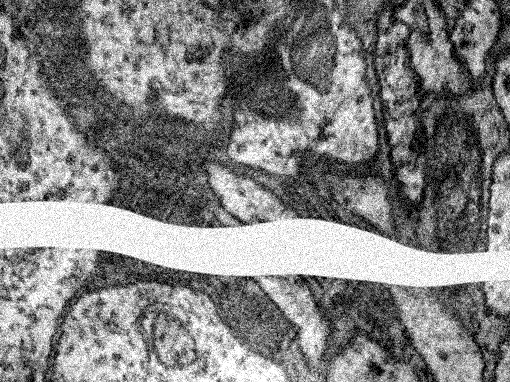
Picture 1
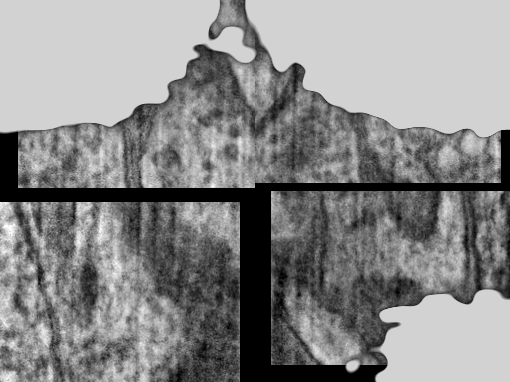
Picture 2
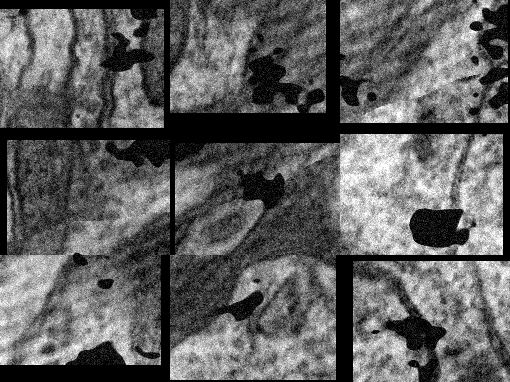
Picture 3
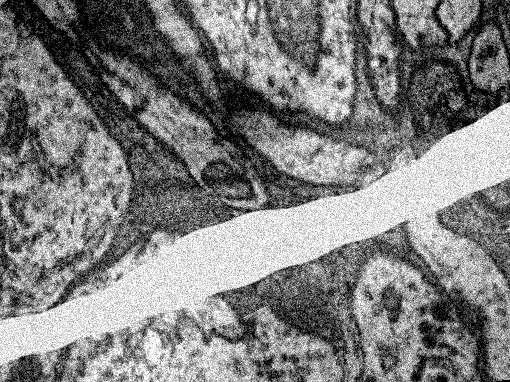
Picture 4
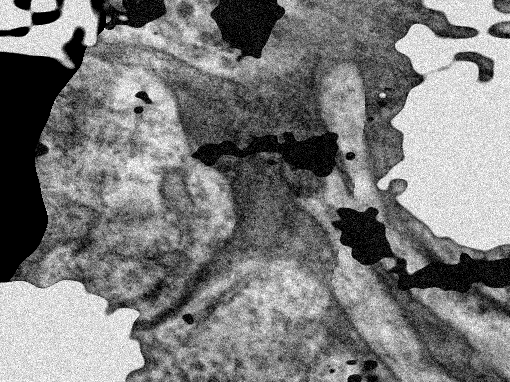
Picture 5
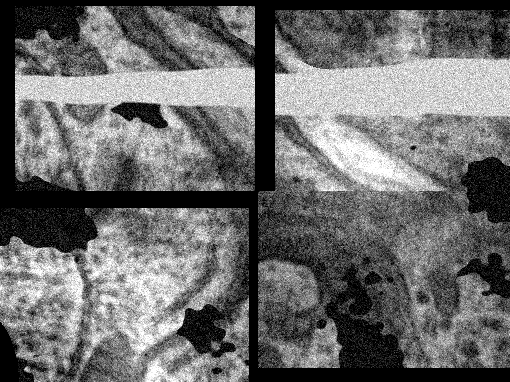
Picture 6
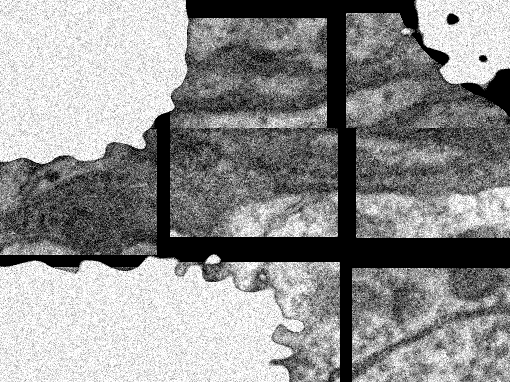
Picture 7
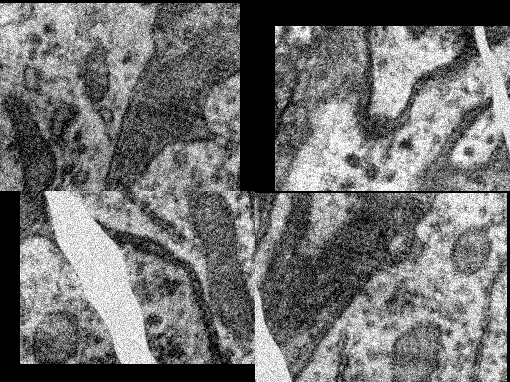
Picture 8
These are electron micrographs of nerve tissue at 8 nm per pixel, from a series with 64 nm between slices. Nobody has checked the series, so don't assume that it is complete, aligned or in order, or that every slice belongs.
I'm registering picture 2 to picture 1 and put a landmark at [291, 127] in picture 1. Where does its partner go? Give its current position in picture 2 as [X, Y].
[384, 267]

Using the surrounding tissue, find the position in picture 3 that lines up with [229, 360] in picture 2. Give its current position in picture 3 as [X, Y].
[294, 220]

